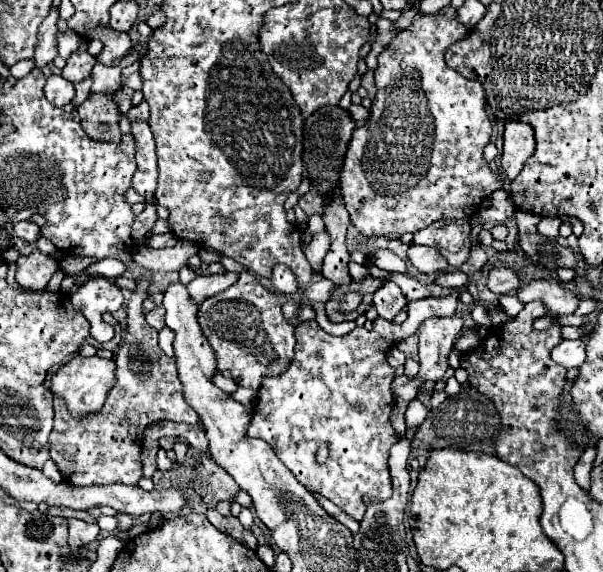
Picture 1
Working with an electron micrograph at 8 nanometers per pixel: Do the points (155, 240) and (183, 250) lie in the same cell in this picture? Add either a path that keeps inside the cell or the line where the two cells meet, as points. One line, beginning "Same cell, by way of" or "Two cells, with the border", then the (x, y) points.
Two cells, with the border (149, 246), (151, 248), (173, 247), (179, 240)

